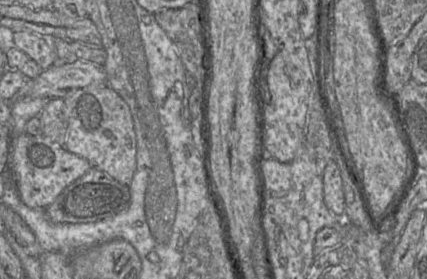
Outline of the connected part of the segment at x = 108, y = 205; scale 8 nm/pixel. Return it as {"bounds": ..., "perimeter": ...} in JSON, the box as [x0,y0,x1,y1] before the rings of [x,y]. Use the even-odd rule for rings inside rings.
{"bounds":[45,167,129,223],"perimeter":[[[91,167],[83,176],[68,185],[55,201],[45,208],[45,212],[54,223],[90,223],[121,213],[127,209],[129,203],[129,185],[121,184],[106,172]]]}

